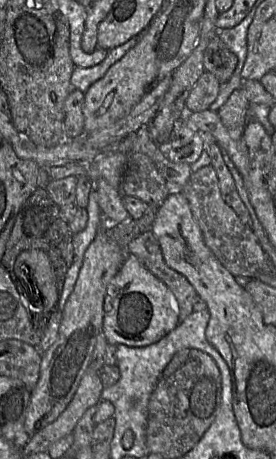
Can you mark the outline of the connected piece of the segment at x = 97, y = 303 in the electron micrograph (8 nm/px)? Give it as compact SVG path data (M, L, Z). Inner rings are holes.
M102 223L84 254L78 278L65 304L57 338L42 353L39 378L31 392L24 423L29 436L56 420L72 400L90 364L97 336L103 329L108 286L125 257L126 251L106 234L106 224Z

